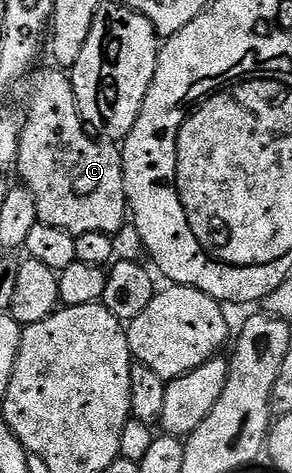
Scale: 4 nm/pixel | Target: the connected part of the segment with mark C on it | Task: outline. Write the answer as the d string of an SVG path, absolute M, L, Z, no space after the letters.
M49 66L45 72L34 72L28 113L22 116L16 172L24 179L23 187L34 194L38 221L58 226L75 237L95 232L114 234L125 224L129 211L121 149L90 135L80 117L72 77L67 71Z

